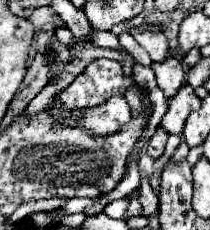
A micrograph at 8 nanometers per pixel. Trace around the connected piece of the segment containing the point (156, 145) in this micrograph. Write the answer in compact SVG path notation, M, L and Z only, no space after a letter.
M159 127L157 131L155 131L155 135L151 137L151 141L149 141L149 145L147 145L147 153L153 157L153 159L157 159L157 157L161 157L163 155L163 151L165 151L165 143L167 143L167 133Z

